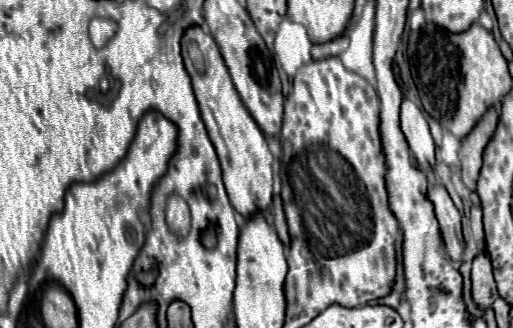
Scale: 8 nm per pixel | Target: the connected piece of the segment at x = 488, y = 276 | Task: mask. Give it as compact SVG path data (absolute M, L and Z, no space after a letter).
M482 250L472 262L472 296L482 308L488 308L496 300L496 282L486 250Z

